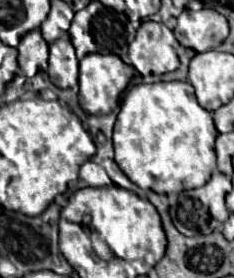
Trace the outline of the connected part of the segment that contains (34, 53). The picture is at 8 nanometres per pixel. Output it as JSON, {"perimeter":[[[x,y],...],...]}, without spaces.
{"perimeter":[[[40,30],[22,36],[17,47],[20,74],[34,76],[36,72],[46,71],[49,59],[49,44],[42,38]]]}

